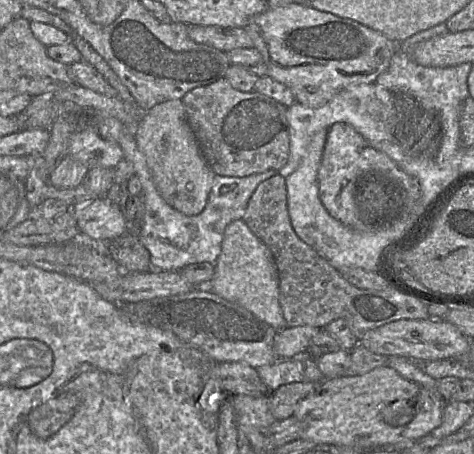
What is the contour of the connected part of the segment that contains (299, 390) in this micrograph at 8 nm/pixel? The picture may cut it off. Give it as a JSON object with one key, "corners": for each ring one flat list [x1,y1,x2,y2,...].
{"corners":[[293,382,280,386,269,395,269,409,276,421,294,414,297,404,313,393,320,383]]}

